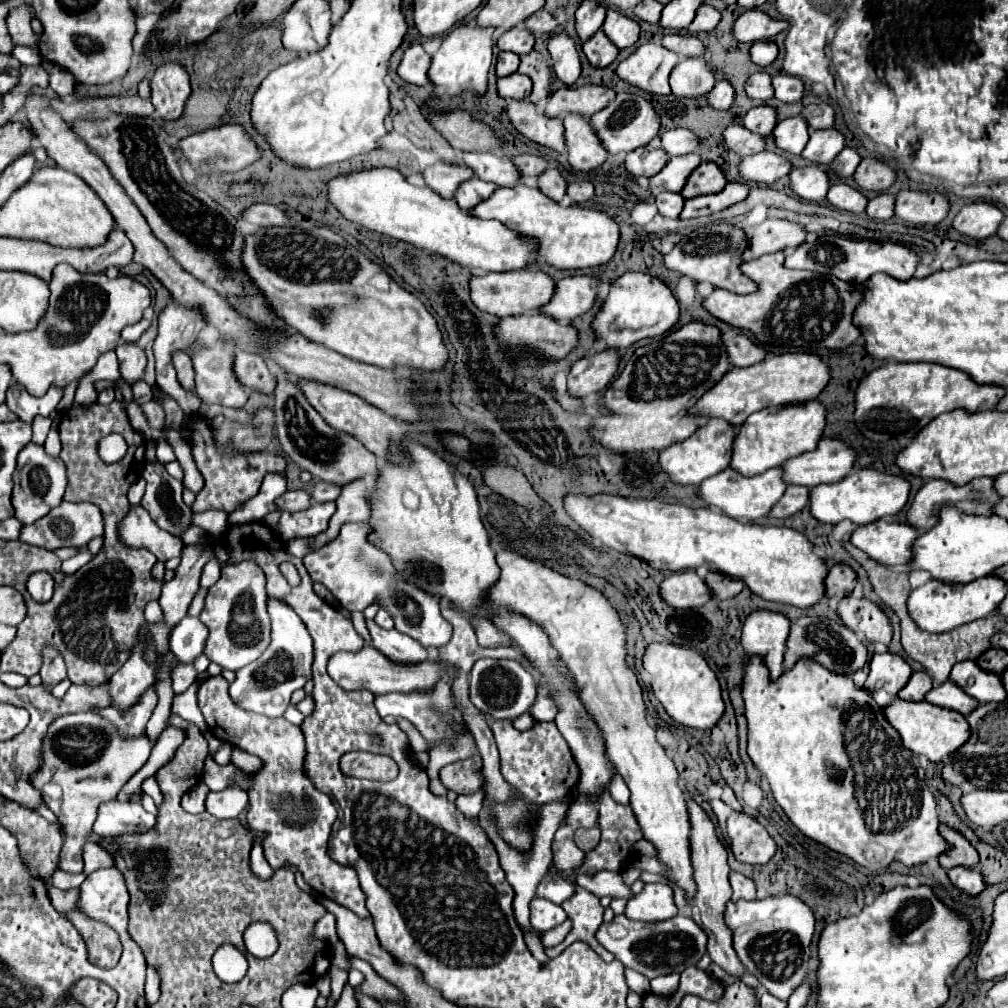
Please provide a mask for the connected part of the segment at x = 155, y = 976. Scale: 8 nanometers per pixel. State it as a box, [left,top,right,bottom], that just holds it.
[146,966,160,1006]

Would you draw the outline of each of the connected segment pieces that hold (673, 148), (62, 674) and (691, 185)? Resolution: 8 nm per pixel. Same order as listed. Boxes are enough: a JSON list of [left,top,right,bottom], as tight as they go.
[[662,128,700,156],[42,646,66,690],[680,162,726,198]]

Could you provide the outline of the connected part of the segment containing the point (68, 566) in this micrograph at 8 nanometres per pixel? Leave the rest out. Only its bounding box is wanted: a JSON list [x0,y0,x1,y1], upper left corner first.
[62,548,92,576]

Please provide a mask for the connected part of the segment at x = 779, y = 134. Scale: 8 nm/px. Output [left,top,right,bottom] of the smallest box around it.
[772,116,810,154]

